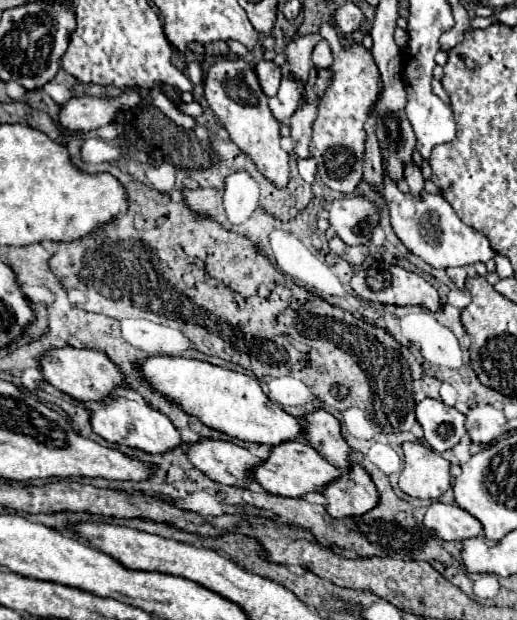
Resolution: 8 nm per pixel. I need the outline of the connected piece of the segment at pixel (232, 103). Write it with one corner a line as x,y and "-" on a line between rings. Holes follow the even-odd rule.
229,54
223,56
221,62
215,62
203,80
205,86
205,98
215,112
215,116
223,122
223,126
229,132
229,138
255,162
259,172
269,178
277,188
287,186
289,182
289,154
281,148
281,134
279,134
279,122
287,120
293,116
293,112
299,106
303,84
293,78
291,74
285,74
281,78
279,92
275,98
269,98
267,106
267,96
261,90
261,84
257,80
255,68
245,62
243,58
-
271,108
271,112
269,112

